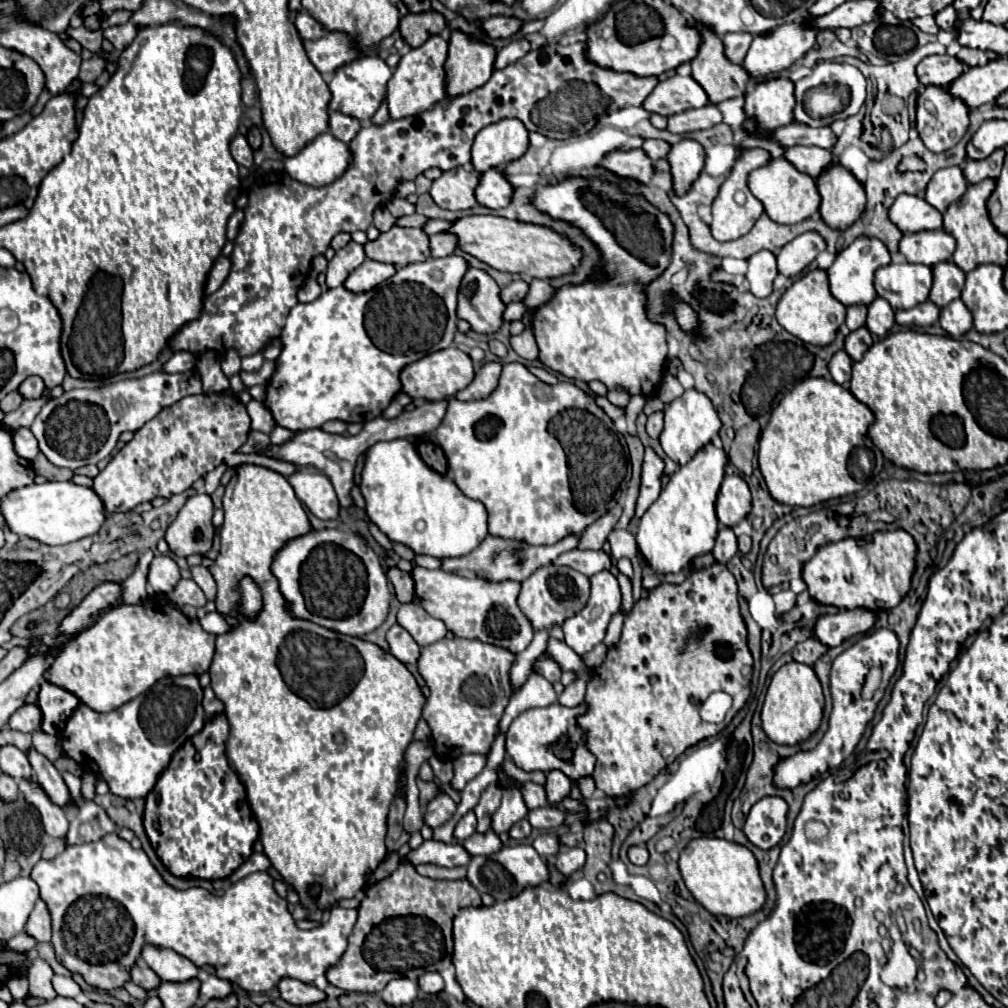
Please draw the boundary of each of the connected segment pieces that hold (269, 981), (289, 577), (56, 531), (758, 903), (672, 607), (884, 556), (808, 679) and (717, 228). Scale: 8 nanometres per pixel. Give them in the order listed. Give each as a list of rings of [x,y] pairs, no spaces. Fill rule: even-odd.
[[[118,831],[104,835],[94,843],[66,847],[64,853],[50,861],[38,861],[30,877],[38,883],[40,899],[50,911],[56,959],[66,969],[80,975],[88,985],[102,991],[124,987],[124,983],[130,981],[130,969],[146,945],[172,949],[188,957],[196,967],[212,965],[220,979],[228,979],[248,993],[270,991],[284,977],[312,983],[318,975],[324,975],[332,965],[336,965],[346,951],[346,939],[358,913],[356,909],[334,907],[328,923],[302,931],[288,913],[286,899],[274,891],[274,881],[268,873],[250,873],[244,879],[230,883],[220,897],[202,887],[190,887],[184,891],[176,889],[162,879],[148,855],[142,849],[132,849]]]
[[[314,529],[308,535],[296,537],[280,549],[272,563],[272,573],[280,581],[280,591],[292,615],[300,619],[310,619],[352,637],[362,637],[386,621],[392,599],[388,579],[378,555],[354,533]]]
[[[48,481],[16,489],[4,497],[2,515],[12,533],[26,535],[46,545],[64,545],[94,535],[106,521],[106,509],[96,491],[72,481]]]
[[[716,837],[694,839],[680,853],[678,865],[688,891],[712,915],[726,915],[736,919],[748,917],[760,911],[766,903],[766,889],[760,879],[758,861],[744,845]]]
[[[714,563],[712,567],[708,569],[702,569],[702,571],[694,571],[682,585],[668,585],[668,583],[662,583],[658,589],[650,591],[648,593],[648,599],[640,599],[638,603],[634,603],[634,609],[626,615],[624,619],[624,627],[622,627],[622,637],[618,641],[616,647],[608,649],[608,655],[604,659],[604,663],[600,667],[596,667],[592,673],[590,673],[590,681],[588,681],[588,687],[586,687],[586,697],[584,697],[584,703],[586,703],[586,713],[578,717],[578,725],[584,733],[584,739],[586,739],[586,747],[588,751],[596,757],[596,767],[594,767],[594,781],[596,781],[596,787],[602,789],[606,795],[612,795],[612,797],[620,797],[620,795],[628,795],[630,791],[636,791],[640,787],[644,787],[646,783],[650,783],[664,767],[668,767],[674,759],[678,759],[688,747],[696,745],[698,741],[706,739],[706,737],[714,737],[718,735],[728,723],[730,723],[730,717],[718,725],[714,723],[704,723],[700,719],[700,705],[708,699],[710,693],[714,691],[724,691],[728,693],[732,699],[734,699],[734,715],[738,713],[738,709],[746,703],[746,699],[750,697],[750,687],[748,687],[748,677],[752,677],[752,655],[748,651],[748,645],[746,645],[746,625],[744,625],[744,619],[740,615],[740,607],[738,607],[738,587],[736,587],[736,579],[734,575],[726,569],[726,565],[722,563]]]
[[[904,529],[876,531],[864,539],[842,539],[828,543],[804,565],[802,577],[810,595],[822,605],[834,605],[842,609],[872,609],[886,611],[896,607],[910,589],[910,579],[916,569],[916,543]]]
[[[790,661],[782,665],[770,681],[762,707],[762,729],[774,743],[796,745],[800,741],[806,741],[820,727],[822,709],[824,709],[822,685],[814,669],[810,665]]]
[[[750,149],[750,151],[744,151],[740,159],[736,159],[736,163],[734,163],[730,175],[728,175],[726,181],[722,183],[720,193],[718,193],[718,197],[714,199],[714,203],[712,203],[714,221],[712,221],[710,229],[712,229],[712,237],[714,237],[716,241],[732,241],[732,239],[738,239],[740,235],[746,235],[746,233],[754,227],[756,219],[762,215],[762,211],[764,211],[762,203],[760,203],[760,201],[750,193],[750,189],[748,189],[748,175],[750,175],[750,171],[758,169],[760,165],[766,165],[768,161],[770,161],[770,153],[768,153],[766,149]],[[736,193],[744,193],[746,201],[744,201],[742,205],[736,201]]]

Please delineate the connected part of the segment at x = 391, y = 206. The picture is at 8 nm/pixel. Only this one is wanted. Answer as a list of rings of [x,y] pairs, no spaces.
[[[394,197],[390,200],[387,203],[387,208],[395,218],[410,215],[415,212],[415,205],[399,197]]]

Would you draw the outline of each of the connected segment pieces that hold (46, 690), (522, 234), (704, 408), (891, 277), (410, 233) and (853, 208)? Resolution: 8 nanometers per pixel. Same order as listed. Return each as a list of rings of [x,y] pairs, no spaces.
[[[44,681],[40,685],[38,693],[38,705],[42,709],[42,729],[50,735],[58,735],[64,729],[64,723],[68,721],[68,715],[80,705],[78,697],[50,681]]]
[[[494,215],[462,217],[448,231],[458,235],[462,251],[478,257],[480,261],[488,263],[498,271],[508,271],[524,277],[554,279],[572,273],[584,257],[578,245],[574,245],[566,235],[560,235],[550,227],[524,223],[524,221],[510,221]]]
[[[688,389],[672,403],[668,403],[664,409],[664,431],[660,435],[660,445],[674,463],[686,465],[696,455],[696,451],[708,445],[714,435],[718,435],[720,427],[722,423],[716,409],[712,407],[712,401],[704,393],[696,389]]]
[[[890,263],[876,271],[876,293],[894,309],[912,309],[924,303],[932,287],[932,269],[916,263]]]
[[[398,227],[380,233],[376,241],[366,241],[364,253],[368,259],[392,265],[410,265],[430,259],[430,239],[422,227]]]
[[[834,163],[830,169],[826,169],[816,179],[816,185],[822,197],[820,215],[828,227],[848,229],[860,219],[866,207],[864,187],[840,163]]]

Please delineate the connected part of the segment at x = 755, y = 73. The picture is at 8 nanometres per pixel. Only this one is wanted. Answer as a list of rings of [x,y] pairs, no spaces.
[[[802,23],[782,25],[766,37],[754,37],[742,67],[752,77],[768,77],[788,69],[794,61],[806,55],[816,41],[816,29]]]

